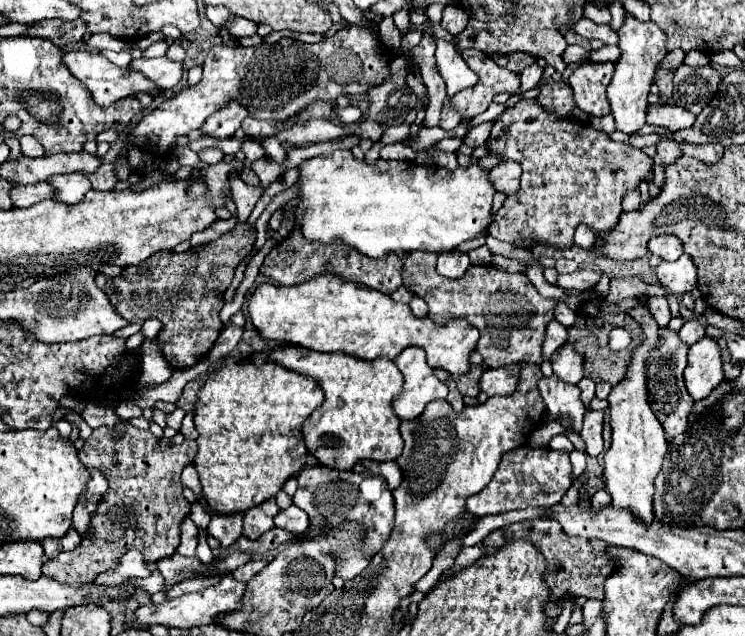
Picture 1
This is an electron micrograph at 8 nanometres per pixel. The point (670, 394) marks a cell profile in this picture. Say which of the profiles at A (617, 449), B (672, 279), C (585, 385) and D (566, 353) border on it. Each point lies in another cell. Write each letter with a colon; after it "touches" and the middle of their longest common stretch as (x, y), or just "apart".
A: touches (647, 388)
B: apart
C: apart
D: apart

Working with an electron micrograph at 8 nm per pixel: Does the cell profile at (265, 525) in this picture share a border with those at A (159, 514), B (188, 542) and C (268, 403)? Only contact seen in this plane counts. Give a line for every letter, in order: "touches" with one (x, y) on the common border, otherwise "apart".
A: apart
B: apart
C: touches (259, 504)

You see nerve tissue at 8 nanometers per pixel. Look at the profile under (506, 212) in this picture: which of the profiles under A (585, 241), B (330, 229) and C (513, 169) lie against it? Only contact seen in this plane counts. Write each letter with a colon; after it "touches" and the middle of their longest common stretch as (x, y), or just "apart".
A: touches (588, 227)
B: touches (489, 225)
C: touches (520, 174)

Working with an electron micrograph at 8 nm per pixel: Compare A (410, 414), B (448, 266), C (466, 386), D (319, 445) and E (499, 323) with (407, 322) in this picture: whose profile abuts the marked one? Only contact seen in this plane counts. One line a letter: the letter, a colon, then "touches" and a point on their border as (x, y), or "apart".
A: touches (419, 348)
B: apart
C: touches (463, 373)
D: touches (341, 352)
E: touches (461, 318)

